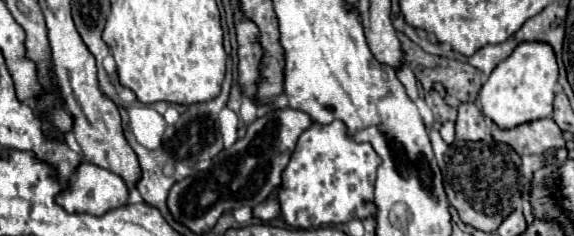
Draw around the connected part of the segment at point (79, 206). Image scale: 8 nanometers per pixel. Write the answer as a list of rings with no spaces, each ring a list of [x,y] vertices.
[[[87,162],[77,168],[75,176],[77,180],[69,184],[69,190],[57,196],[57,202],[67,212],[101,216],[129,202],[127,182],[111,170]]]

